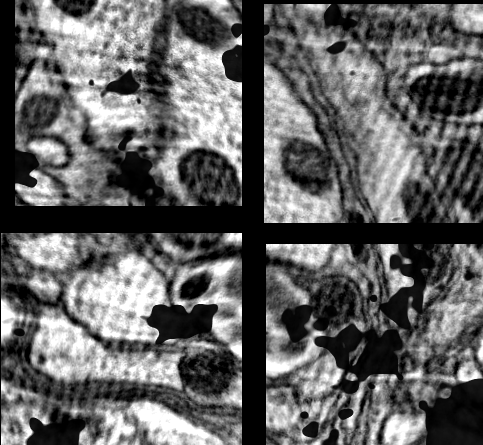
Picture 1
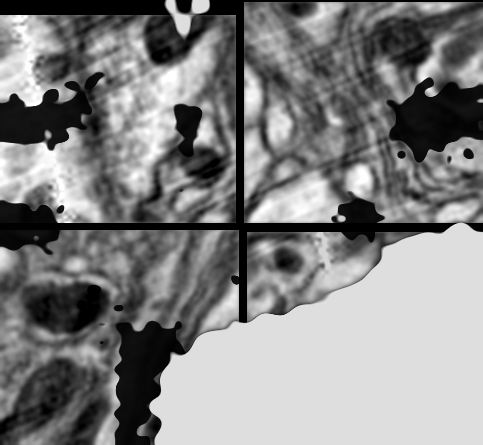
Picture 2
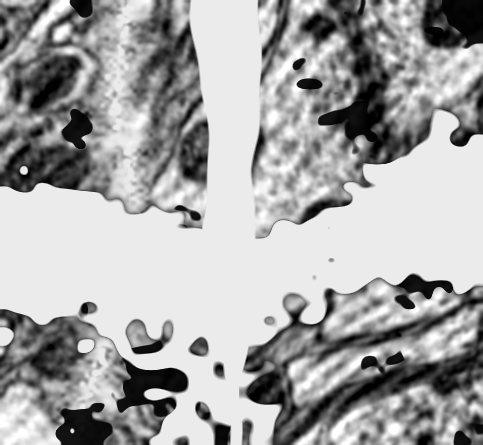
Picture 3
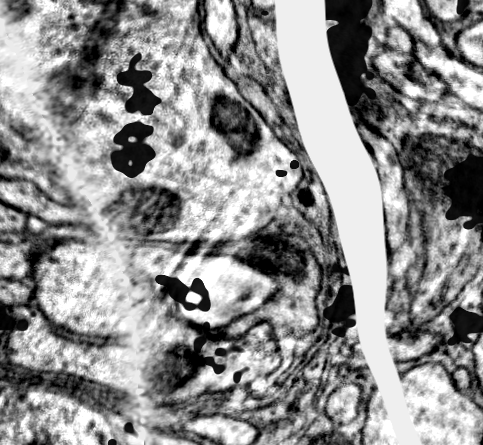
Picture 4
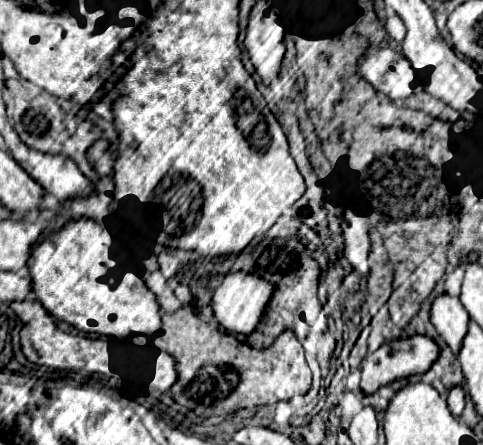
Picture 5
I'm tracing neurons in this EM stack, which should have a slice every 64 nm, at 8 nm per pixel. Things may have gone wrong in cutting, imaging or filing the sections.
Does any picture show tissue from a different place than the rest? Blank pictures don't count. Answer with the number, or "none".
none

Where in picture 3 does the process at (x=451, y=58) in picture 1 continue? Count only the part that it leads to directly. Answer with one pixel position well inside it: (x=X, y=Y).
(x=59, y=34)

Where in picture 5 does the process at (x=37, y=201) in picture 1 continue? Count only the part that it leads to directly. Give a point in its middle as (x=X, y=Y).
(x=18, y=192)

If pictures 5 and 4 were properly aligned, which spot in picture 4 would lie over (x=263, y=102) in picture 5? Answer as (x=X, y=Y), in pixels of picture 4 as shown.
(x=233, y=91)

